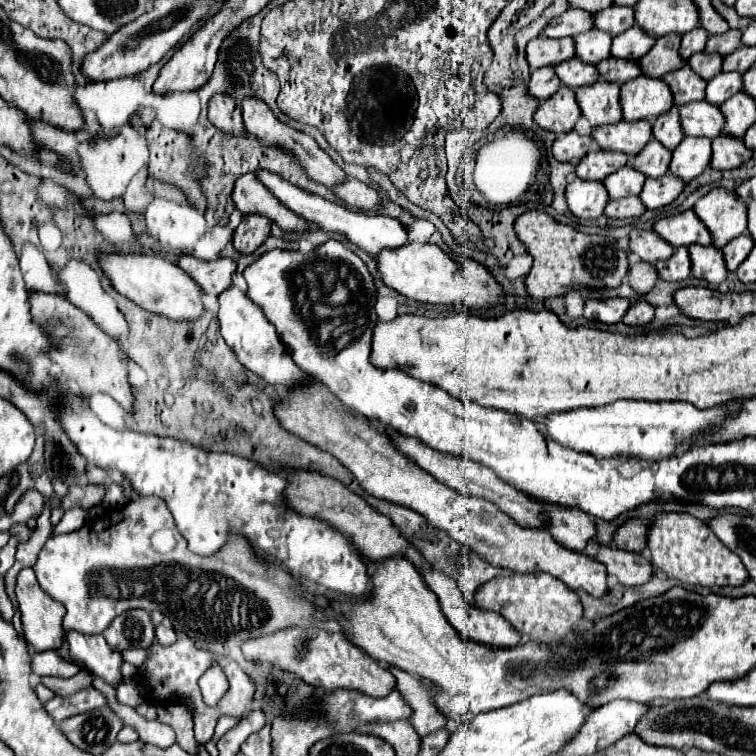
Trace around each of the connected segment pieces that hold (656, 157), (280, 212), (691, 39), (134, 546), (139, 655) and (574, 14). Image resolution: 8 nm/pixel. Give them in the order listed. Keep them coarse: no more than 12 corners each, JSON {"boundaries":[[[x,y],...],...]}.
{"boundaries":[[[651,139],[635,157],[647,177],[661,177],[671,163],[671,151]],[[245,173],[231,197],[241,213],[265,215],[285,231],[317,229]],[[701,25],[683,35],[681,57],[703,51],[707,31]],[[161,499],[49,537],[65,633],[159,609],[195,641],[319,631],[241,539],[189,551]],[[127,649],[127,663],[141,667],[147,661],[149,649]],[[569,7],[555,17],[545,37],[575,37],[595,27],[591,13]]]}

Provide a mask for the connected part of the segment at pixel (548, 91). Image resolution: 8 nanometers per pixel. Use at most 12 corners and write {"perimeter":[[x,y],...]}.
{"perimeter":[[555,67],[531,71],[529,93],[547,99],[559,89],[561,81]]}

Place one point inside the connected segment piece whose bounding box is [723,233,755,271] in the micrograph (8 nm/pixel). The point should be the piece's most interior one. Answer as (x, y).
(737, 249)

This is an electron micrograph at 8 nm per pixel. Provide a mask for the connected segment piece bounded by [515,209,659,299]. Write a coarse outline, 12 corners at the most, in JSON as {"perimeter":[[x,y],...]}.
{"perimeter":[[529,209],[515,233],[535,259],[533,299],[659,281],[603,235]]}

